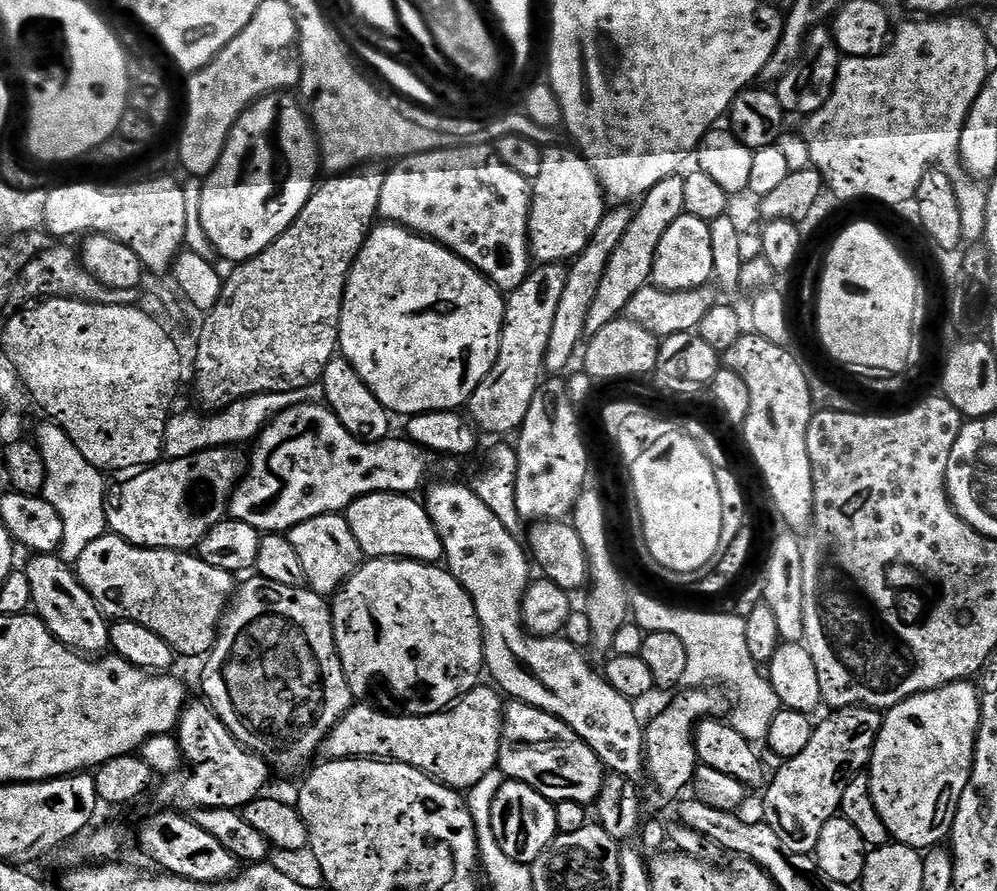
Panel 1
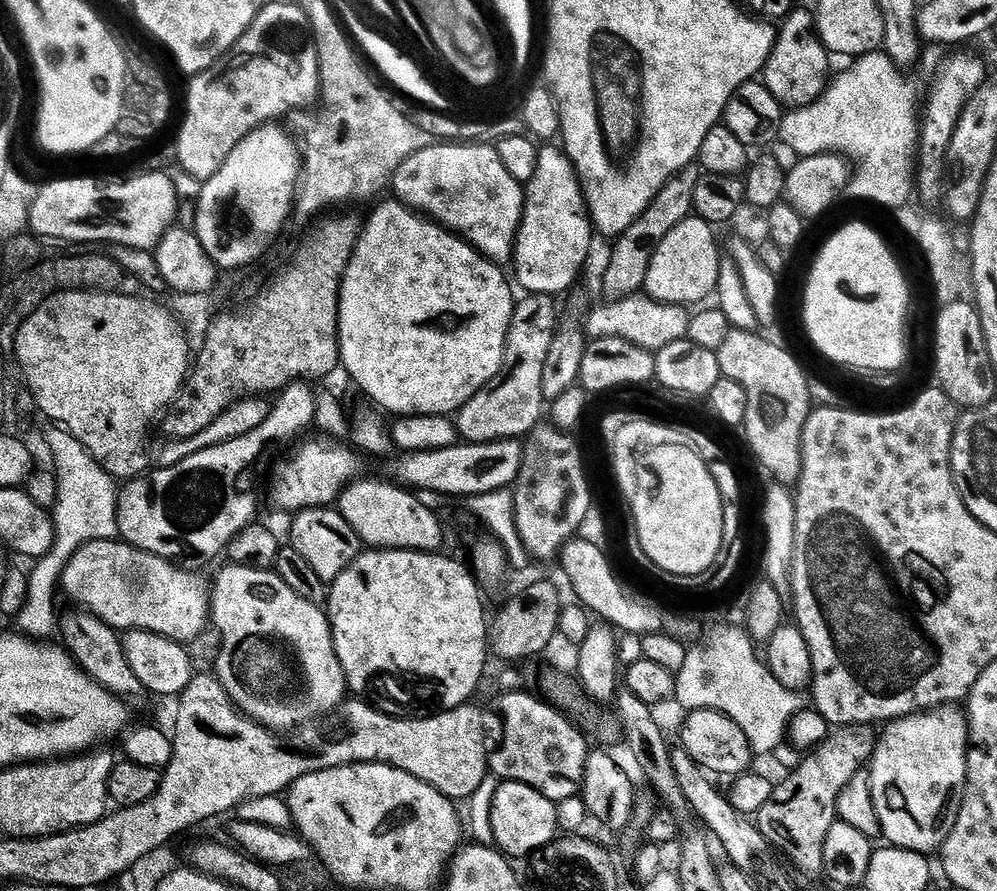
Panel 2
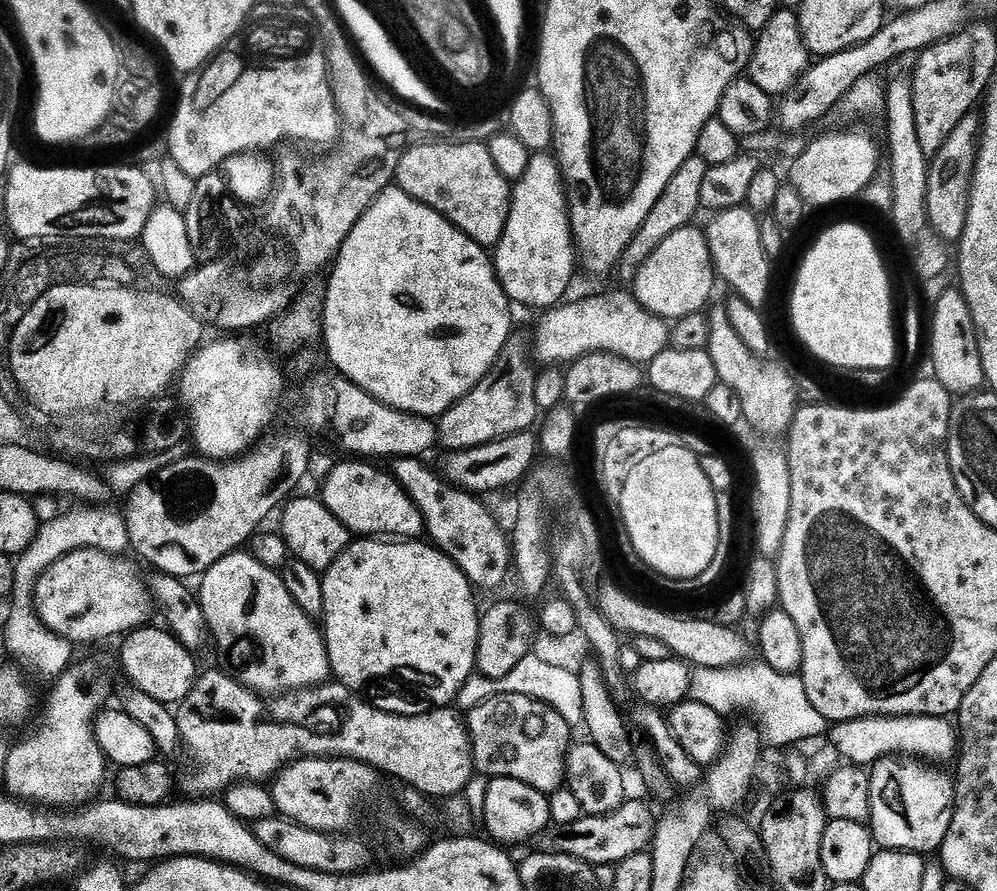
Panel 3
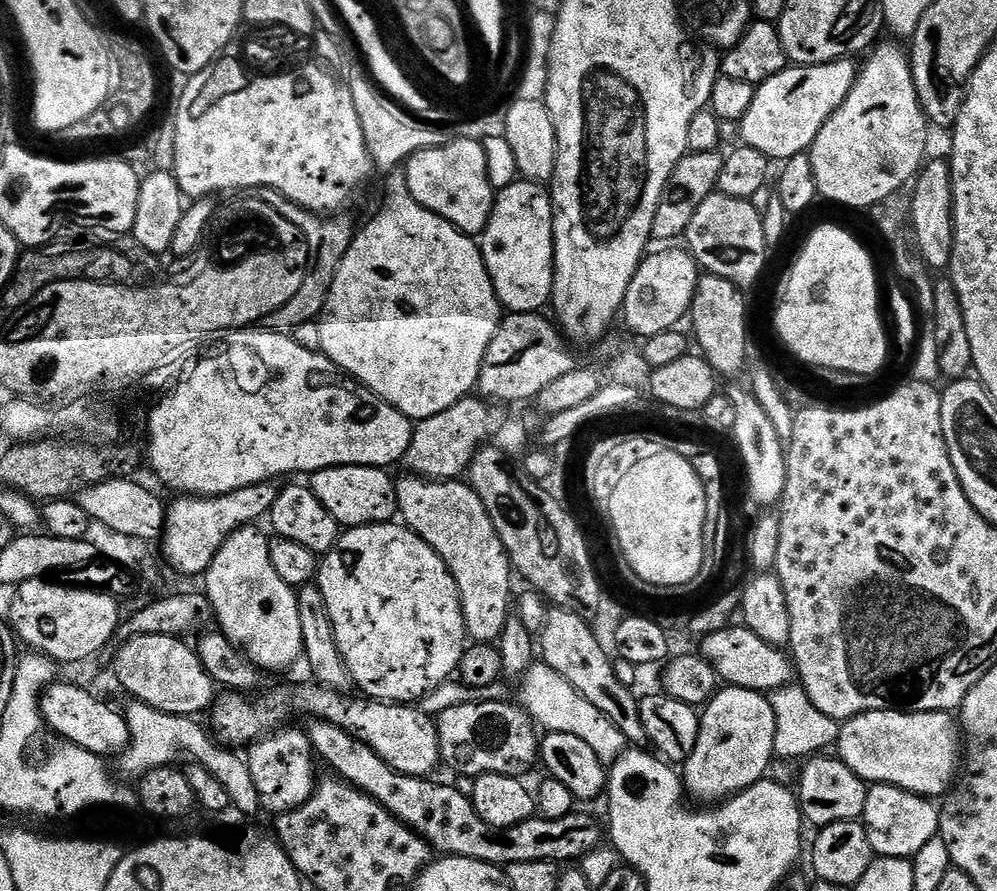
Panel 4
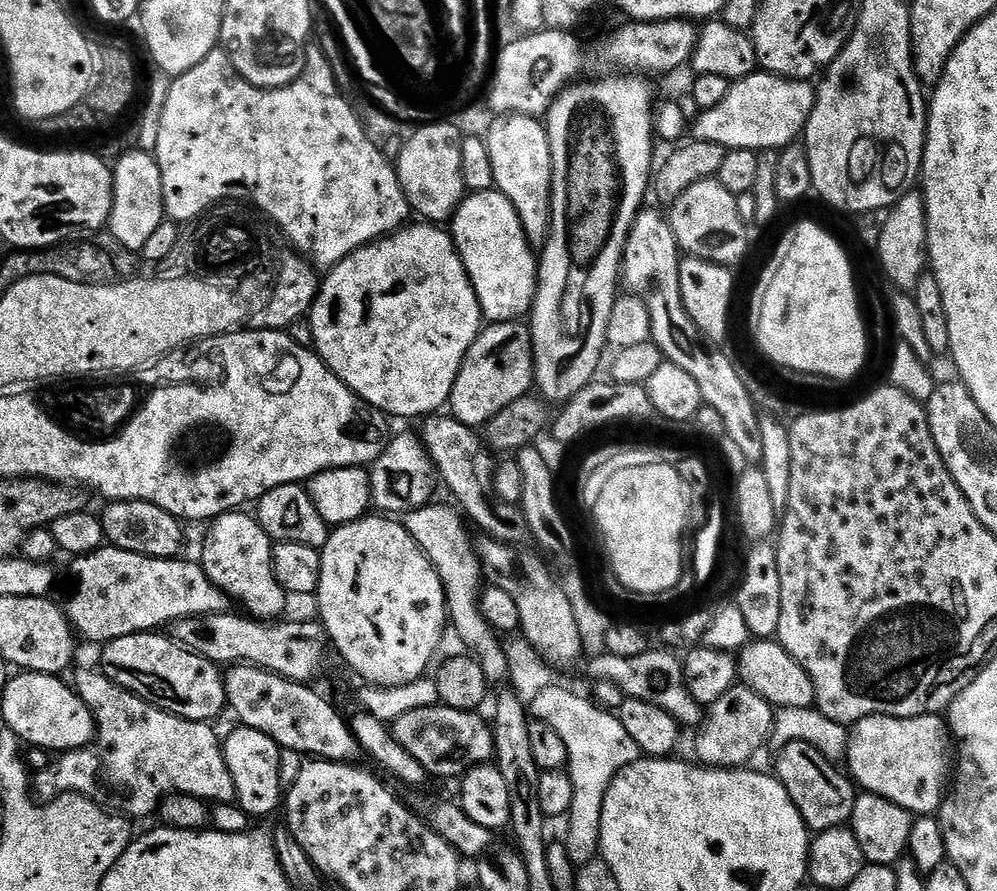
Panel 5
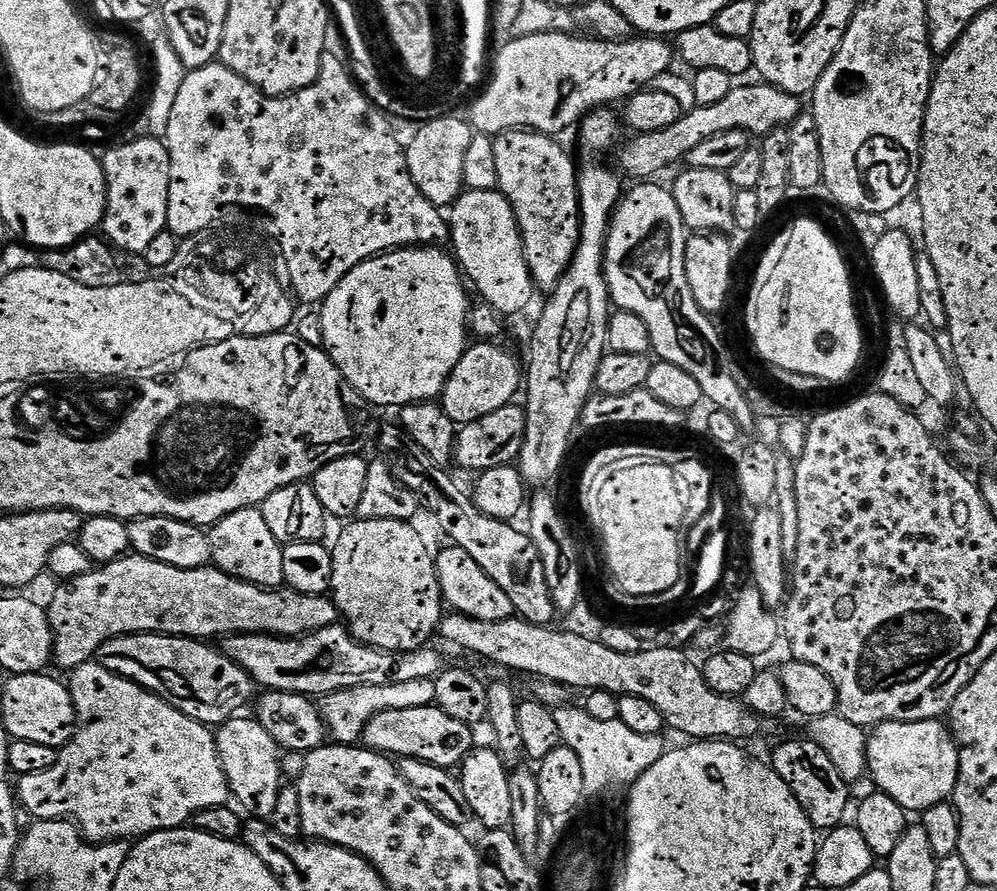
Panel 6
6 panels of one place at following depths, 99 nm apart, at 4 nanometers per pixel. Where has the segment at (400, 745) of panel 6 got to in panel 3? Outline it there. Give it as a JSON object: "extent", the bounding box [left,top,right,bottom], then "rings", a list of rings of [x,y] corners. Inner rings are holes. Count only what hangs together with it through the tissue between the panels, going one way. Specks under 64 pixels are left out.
{"extent":[466,694,573,794],"rings":[[[522,694],[495,696],[466,713],[468,738],[472,743],[472,763],[479,775],[495,778],[514,778],[534,786],[534,790],[551,794],[565,783],[565,759],[568,757],[573,729],[548,704],[526,698]]]}

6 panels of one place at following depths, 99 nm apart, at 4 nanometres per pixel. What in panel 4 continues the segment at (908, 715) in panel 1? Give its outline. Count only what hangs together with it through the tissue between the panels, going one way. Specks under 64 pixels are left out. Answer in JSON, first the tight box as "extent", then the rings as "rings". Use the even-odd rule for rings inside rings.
{"extent":[862,784,940,858],"rings":[[[874,784],[869,787],[862,820],[867,827],[873,853],[879,857],[911,858],[940,831],[940,810],[931,799],[916,796],[889,784]]]}

